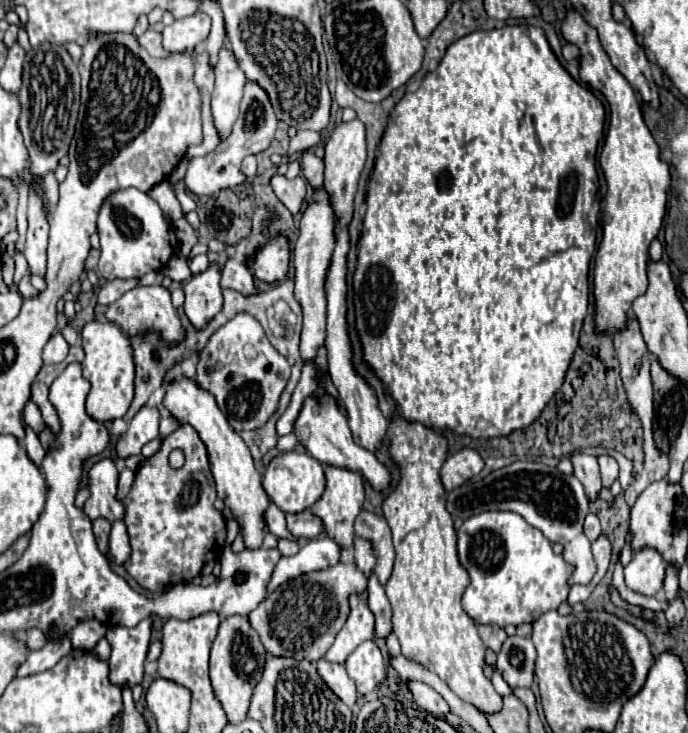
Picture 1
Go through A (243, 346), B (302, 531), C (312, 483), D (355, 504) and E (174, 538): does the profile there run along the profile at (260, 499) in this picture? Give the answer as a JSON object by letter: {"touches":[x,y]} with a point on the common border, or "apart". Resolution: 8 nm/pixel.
{"A":{"touches":[217,405]},"B":"apart","C":{"touches":[263,488]},"D":"apart","E":{"touches":[207,454]}}

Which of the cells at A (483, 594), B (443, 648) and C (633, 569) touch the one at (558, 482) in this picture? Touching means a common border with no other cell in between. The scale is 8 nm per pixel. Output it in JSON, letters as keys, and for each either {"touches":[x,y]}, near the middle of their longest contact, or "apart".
{"A":{"touches":[514,512]},"B":{"touches":[446,506]},"C":"apart"}

